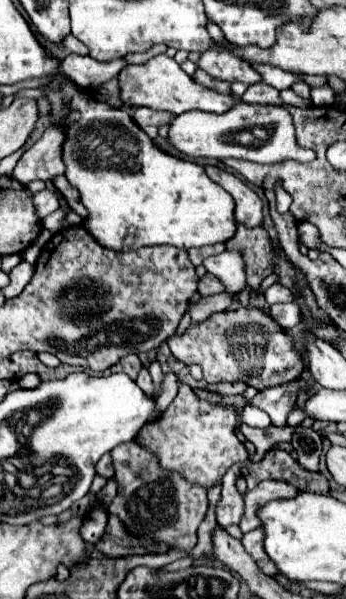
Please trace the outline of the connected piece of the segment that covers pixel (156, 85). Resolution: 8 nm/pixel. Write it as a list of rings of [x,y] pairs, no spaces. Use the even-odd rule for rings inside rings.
[[[155,55],[153,59],[149,59],[143,65],[123,67],[119,73],[119,89],[121,89],[123,105],[171,111],[175,115],[189,111],[189,109],[225,113],[225,111],[229,111],[229,107],[233,107],[233,101],[235,101],[233,95],[219,95],[213,89],[207,89],[201,83],[197,83],[175,63],[175,59],[171,59],[167,55]]]

